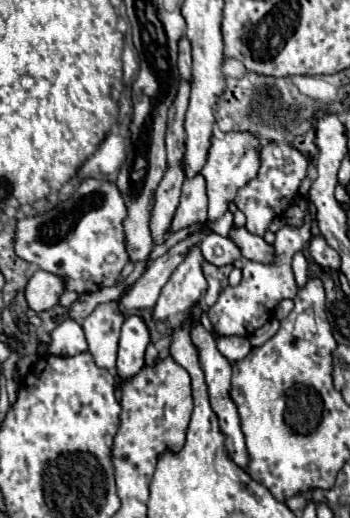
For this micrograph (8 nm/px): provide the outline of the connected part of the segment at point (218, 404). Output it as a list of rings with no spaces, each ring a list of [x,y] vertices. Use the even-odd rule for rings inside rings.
[[[195,322],[191,324],[191,340],[193,340],[193,346],[197,348],[197,354],[199,354],[199,360],[201,360],[201,368],[205,372],[205,382],[207,382],[207,388],[209,388],[209,402],[211,402],[211,408],[215,410],[217,418],[219,418],[219,428],[221,432],[225,434],[225,448],[227,448],[227,454],[229,458],[243,470],[247,470],[247,464],[249,464],[249,456],[247,456],[247,448],[245,448],[245,436],[241,432],[241,420],[239,420],[239,412],[237,412],[237,406],[231,398],[231,364],[227,362],[227,358],[217,350],[217,344],[215,344],[215,338],[211,336],[209,330],[203,328],[201,322]]]

